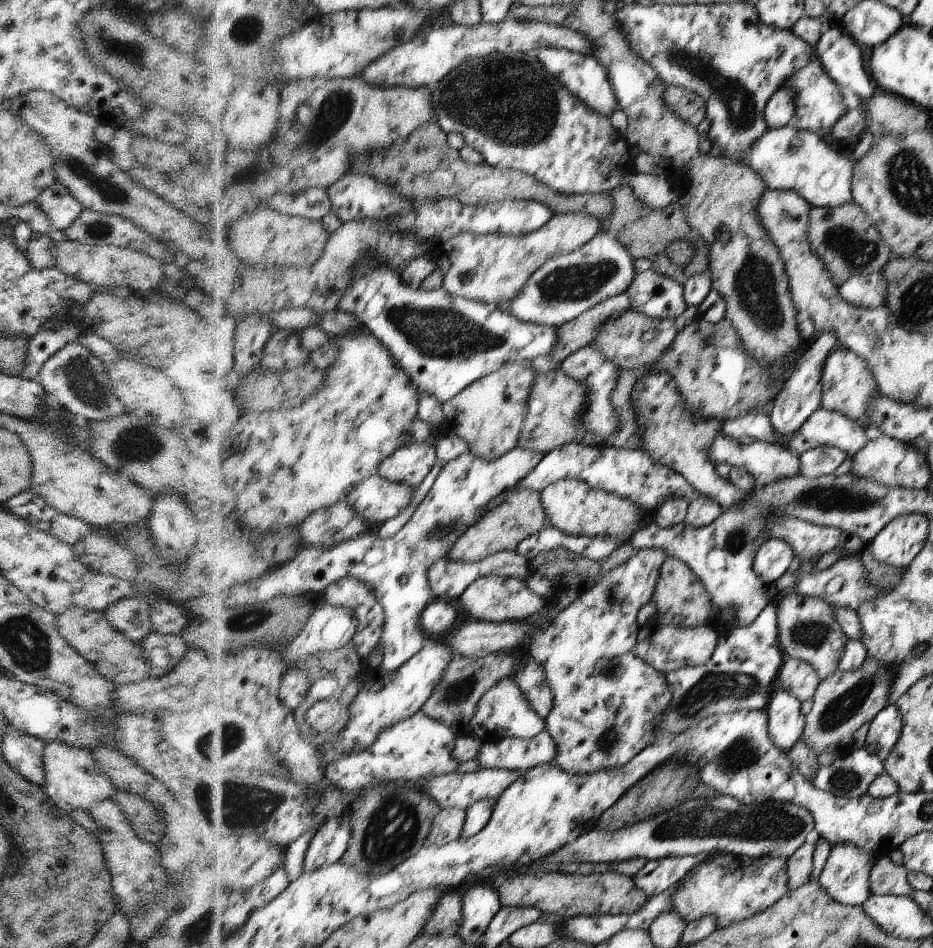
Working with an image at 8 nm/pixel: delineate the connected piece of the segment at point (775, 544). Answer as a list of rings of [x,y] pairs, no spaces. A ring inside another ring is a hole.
[[[768,538],[755,554],[754,569],[770,586],[790,568],[794,557],[794,548],[785,540]]]

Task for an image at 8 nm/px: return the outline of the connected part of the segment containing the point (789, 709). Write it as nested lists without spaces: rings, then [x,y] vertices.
[[[776,683],[766,711],[769,714],[771,739],[780,750],[787,753],[801,739],[805,729],[801,702]]]

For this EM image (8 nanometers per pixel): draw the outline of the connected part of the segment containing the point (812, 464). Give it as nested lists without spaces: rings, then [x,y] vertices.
[[[820,447],[799,455],[801,468],[799,474],[817,479],[834,474],[835,470],[848,460],[849,454],[840,447]]]

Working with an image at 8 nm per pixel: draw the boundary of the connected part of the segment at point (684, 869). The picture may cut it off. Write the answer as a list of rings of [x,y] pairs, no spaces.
[[[700,853],[690,856],[664,857],[648,861],[632,878],[637,887],[644,889],[650,896],[660,894],[672,884],[682,881],[689,871],[713,856]]]

